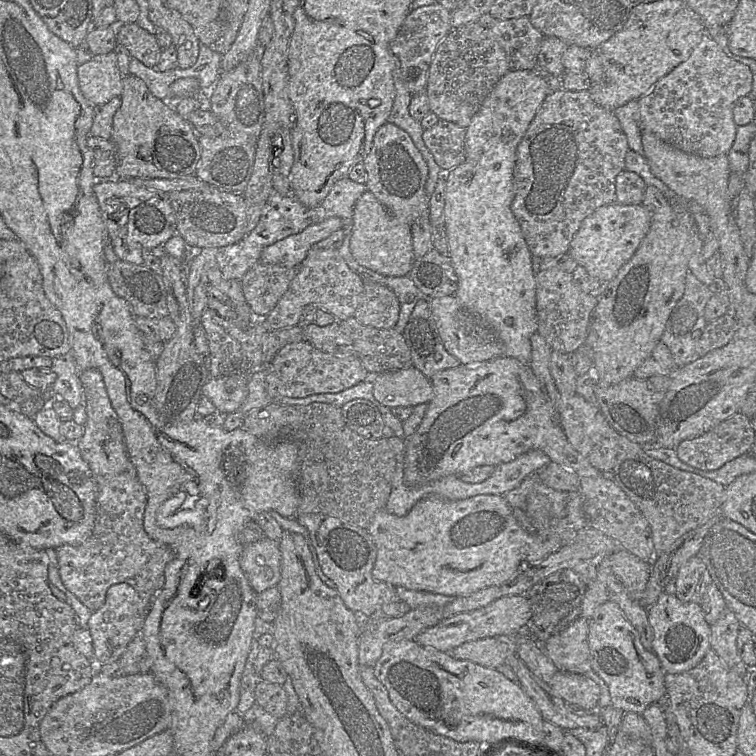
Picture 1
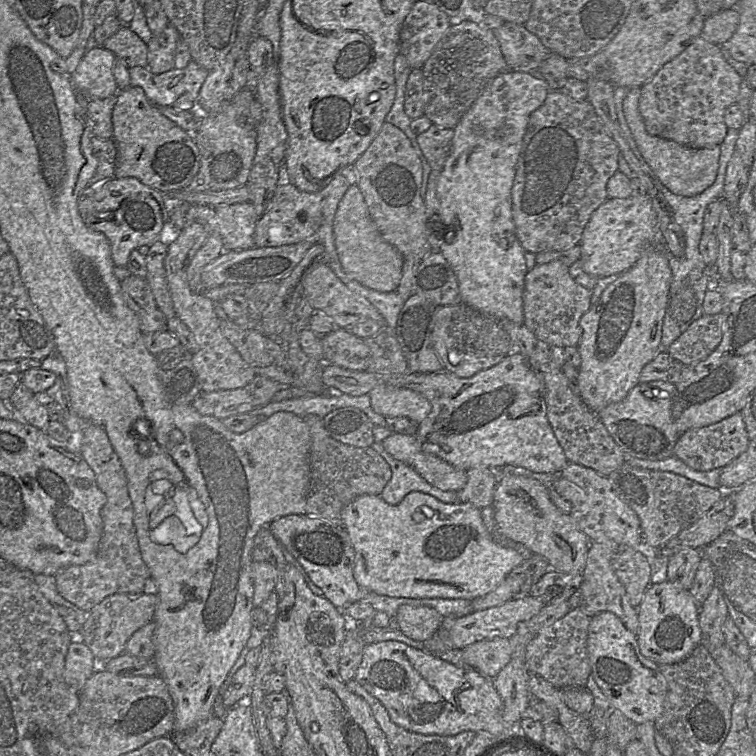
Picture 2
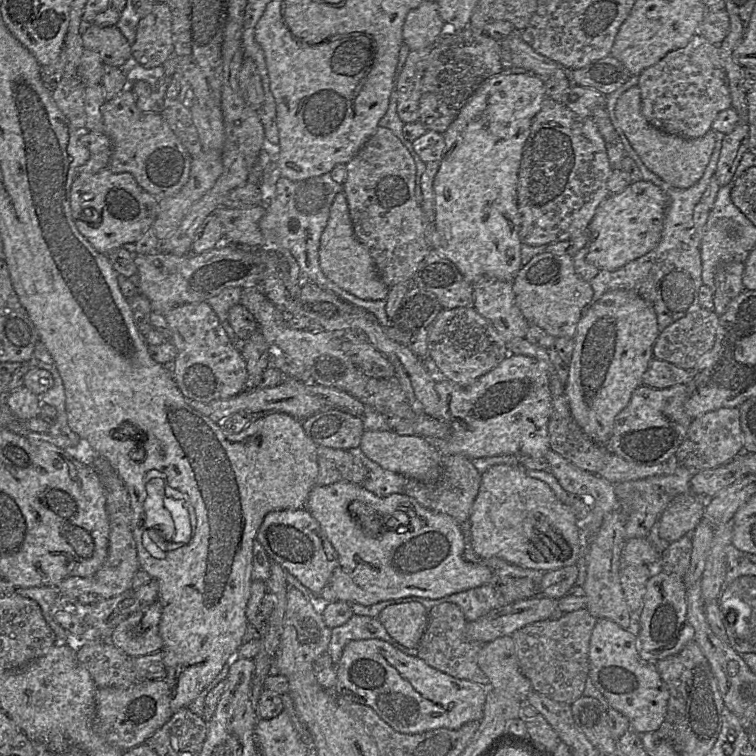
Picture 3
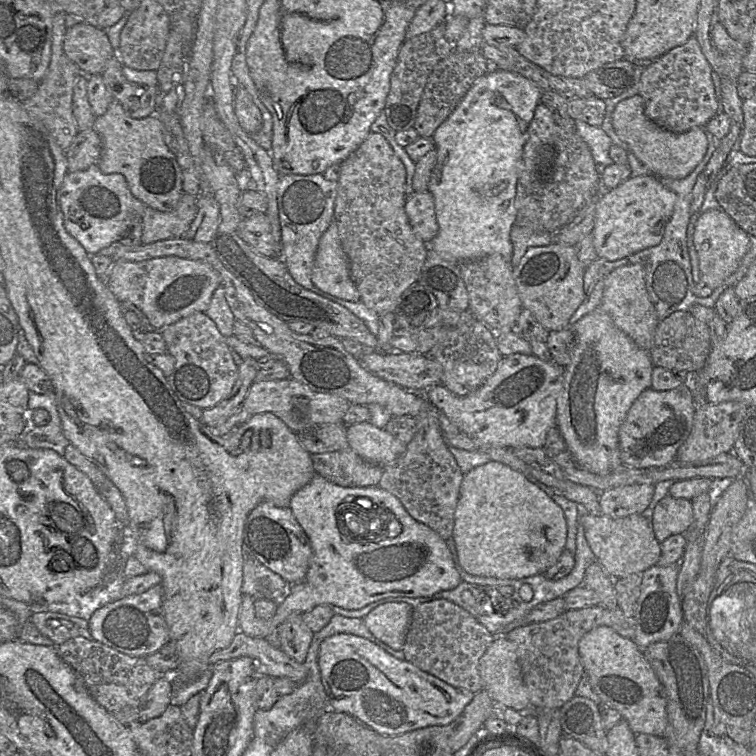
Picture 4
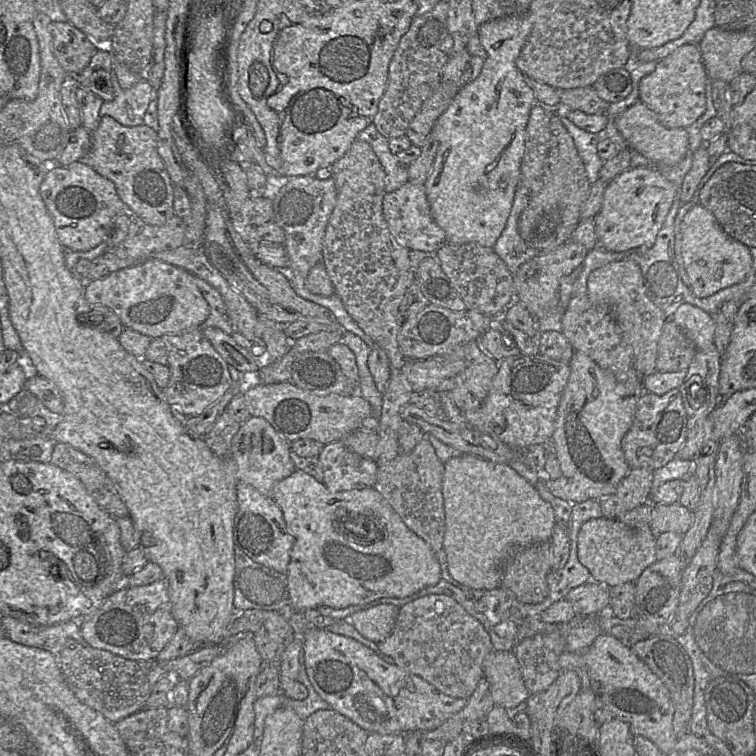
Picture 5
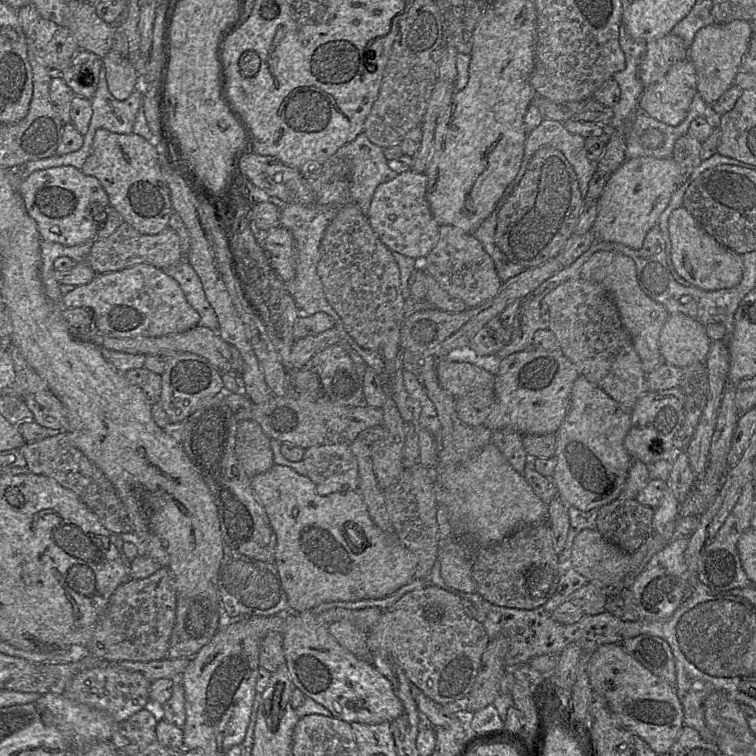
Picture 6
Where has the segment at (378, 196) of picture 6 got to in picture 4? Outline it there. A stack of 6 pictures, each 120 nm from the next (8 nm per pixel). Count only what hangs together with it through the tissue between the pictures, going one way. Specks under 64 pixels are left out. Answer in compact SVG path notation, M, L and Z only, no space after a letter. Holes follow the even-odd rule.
M413 191L406 196L405 212L417 237L430 243L439 231L432 194Z

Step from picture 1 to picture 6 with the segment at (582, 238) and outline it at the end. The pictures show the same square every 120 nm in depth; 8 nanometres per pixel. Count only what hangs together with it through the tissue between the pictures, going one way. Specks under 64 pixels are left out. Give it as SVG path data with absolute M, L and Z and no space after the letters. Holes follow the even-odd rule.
M672 157L626 159L611 174L598 199L598 214L591 230L596 240L642 248L647 233L657 225L678 186L679 165Z

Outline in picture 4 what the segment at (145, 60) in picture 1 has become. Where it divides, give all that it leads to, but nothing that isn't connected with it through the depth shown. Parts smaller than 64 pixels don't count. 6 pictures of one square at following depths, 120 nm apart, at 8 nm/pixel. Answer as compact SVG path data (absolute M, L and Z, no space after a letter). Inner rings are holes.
M80 22L67 28L63 51L86 76L101 74L108 59L116 53L105 31L94 22Z

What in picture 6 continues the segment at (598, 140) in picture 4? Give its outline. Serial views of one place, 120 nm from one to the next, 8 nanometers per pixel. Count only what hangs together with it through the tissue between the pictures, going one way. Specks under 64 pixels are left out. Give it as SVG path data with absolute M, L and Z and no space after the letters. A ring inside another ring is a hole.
M543 119L539 126L527 133L521 166L529 164L533 155L541 147L553 147L561 151L573 167L580 192L585 198L589 181L597 166L587 158L584 143L585 138L567 131L562 122Z

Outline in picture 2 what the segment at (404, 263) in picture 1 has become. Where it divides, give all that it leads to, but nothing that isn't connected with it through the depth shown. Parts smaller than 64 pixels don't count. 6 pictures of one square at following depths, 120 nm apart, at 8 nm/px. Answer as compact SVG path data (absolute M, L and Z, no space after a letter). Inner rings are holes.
M350 185L338 204L333 222L333 234L340 264L350 278L379 292L391 292L398 288L404 257L382 237L357 185Z

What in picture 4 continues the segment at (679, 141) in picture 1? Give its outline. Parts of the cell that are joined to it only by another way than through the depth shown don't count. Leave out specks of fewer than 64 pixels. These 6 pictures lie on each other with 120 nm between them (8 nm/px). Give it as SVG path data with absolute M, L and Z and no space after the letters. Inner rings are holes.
M692 35L684 44L674 47L645 67L640 78L639 95L644 99L645 115L661 128L683 133L694 127L704 128L718 110L718 101L712 81L712 68L705 58L697 38Z

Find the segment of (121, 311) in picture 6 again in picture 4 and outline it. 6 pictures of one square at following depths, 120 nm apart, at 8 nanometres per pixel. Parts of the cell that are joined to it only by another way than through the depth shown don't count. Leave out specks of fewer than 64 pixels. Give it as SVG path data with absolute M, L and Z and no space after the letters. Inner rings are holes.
M166 256L140 262L117 261L105 283L120 303L133 303L161 331L192 313L206 312L221 278L207 262Z

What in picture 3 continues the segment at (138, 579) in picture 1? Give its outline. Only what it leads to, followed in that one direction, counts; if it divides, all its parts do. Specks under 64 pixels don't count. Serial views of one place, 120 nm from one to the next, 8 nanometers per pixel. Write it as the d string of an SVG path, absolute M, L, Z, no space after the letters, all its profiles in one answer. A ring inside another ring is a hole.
M97 455L92 467L100 478L106 496L106 511L110 522L108 555L102 567L94 575L69 577L58 585L61 594L82 604L95 604L131 589L133 577L140 569L132 532L132 510L127 488L105 457Z

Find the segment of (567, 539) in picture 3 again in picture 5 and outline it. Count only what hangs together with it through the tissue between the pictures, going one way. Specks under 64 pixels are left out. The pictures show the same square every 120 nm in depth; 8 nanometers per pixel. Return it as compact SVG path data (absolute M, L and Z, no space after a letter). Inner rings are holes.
M459 455L445 463L442 482L445 510L443 550L448 572L458 583L476 590L501 586L504 563L514 549L550 541L556 524L552 506L544 501L534 486L506 463L497 463L474 455Z

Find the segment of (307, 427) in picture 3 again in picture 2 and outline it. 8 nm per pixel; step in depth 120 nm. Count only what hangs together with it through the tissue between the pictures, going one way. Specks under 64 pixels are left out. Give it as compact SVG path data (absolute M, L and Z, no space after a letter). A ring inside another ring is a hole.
M343 407L334 410L324 416L323 423L331 437L343 444L366 448L375 443L375 425L358 408Z

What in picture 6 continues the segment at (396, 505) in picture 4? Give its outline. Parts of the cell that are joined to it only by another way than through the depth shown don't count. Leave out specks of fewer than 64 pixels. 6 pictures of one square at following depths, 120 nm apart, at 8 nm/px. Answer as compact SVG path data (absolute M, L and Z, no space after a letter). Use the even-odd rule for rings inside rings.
M276 464L268 471L253 477L251 486L264 507L276 535L273 563L287 595L289 611L308 612L320 604L335 601L352 602L383 598L414 579L416 557L397 540L394 533L387 534L375 525L359 491L337 492L321 496L316 492L315 483L307 476L298 474L289 467Z

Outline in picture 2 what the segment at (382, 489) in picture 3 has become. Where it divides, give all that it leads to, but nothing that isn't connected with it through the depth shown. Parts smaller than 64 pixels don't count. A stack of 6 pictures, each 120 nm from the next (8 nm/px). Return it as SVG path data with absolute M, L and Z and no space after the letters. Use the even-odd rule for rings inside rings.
M374 443L390 465L392 476L380 497L389 505L398 505L411 492L422 492L450 504L461 503L457 491L442 491L424 480L412 467L394 459L383 451L381 443Z

